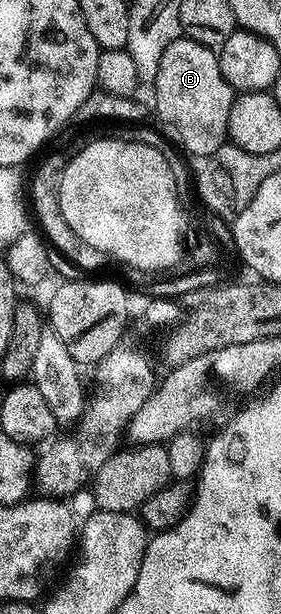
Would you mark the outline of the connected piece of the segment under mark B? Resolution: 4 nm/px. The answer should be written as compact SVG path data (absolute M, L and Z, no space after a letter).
M180 38L164 43L160 56L161 62L156 64L157 78L153 85L154 115L159 115L175 131L174 139L179 139L178 143L184 149L187 147L192 157L213 154L213 150L228 143L229 110L236 98L236 93L221 74L216 49Z

